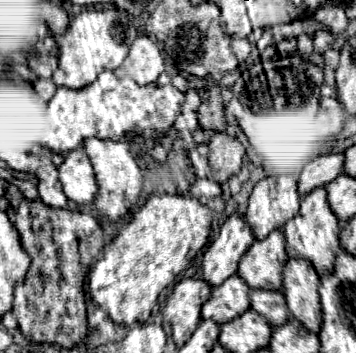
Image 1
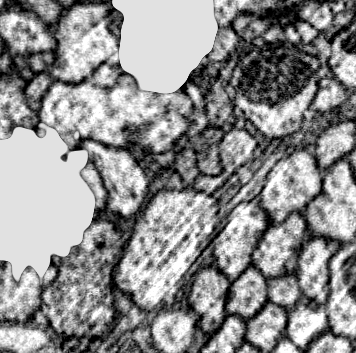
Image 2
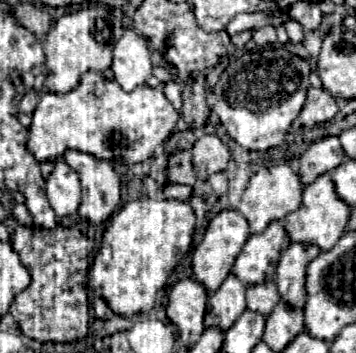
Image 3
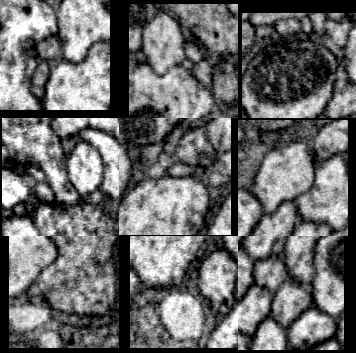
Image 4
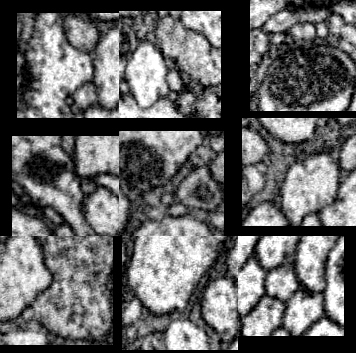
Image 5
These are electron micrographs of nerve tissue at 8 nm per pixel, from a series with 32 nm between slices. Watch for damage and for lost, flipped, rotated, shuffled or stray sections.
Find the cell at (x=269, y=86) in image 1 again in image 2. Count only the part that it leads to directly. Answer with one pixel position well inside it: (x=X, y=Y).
(x=276, y=87)

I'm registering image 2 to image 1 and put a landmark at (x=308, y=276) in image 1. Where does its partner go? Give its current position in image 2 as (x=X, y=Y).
(x=323, y=255)

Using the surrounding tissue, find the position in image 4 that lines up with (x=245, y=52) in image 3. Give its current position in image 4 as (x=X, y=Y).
(x=271, y=45)

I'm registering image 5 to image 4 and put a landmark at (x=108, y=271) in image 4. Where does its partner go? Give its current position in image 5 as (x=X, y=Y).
(x=104, y=296)

